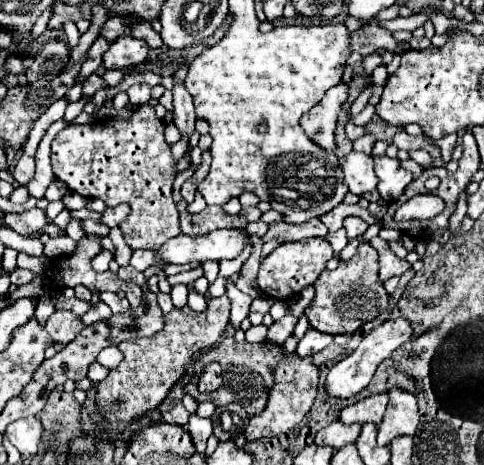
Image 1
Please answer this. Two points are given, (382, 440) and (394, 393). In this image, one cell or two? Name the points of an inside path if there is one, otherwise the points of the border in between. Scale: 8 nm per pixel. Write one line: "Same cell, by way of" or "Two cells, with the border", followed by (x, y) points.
Same cell, by way of (399, 417)

